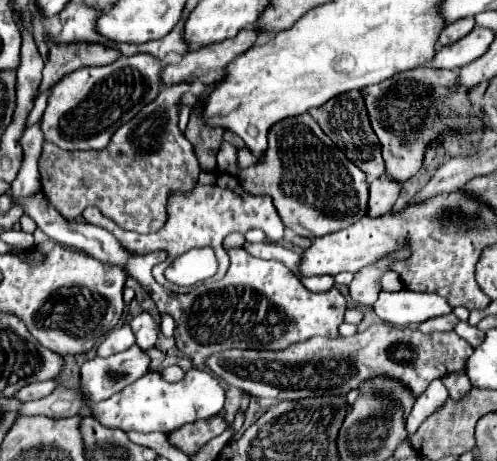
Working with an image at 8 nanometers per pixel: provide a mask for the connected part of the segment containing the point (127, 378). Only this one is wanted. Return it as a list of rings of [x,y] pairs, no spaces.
[[[132,345],[130,349],[116,353],[112,357],[96,357],[92,361],[86,361],[82,365],[82,377],[78,381],[78,385],[72,387],[58,387],[52,395],[38,399],[38,401],[28,401],[22,405],[20,415],[48,415],[52,419],[62,419],[62,417],[72,417],[78,415],[82,411],[82,407],[88,407],[88,403],[98,403],[104,401],[108,397],[112,397],[114,393],[122,391],[126,385],[134,383],[138,377],[148,373],[148,365],[150,365],[150,357],[136,345]]]

